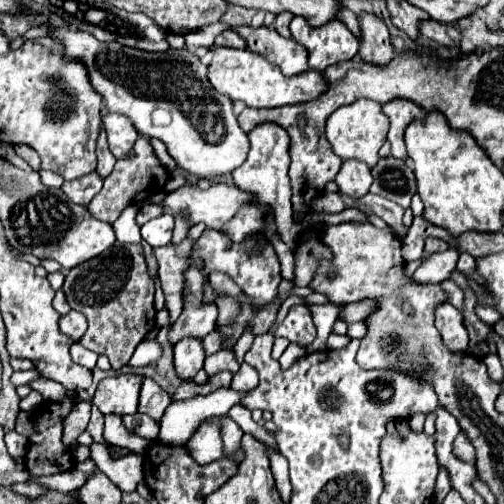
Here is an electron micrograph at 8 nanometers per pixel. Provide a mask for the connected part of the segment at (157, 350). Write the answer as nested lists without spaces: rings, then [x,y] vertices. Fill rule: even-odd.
[[[151,338],[151,340],[143,340],[135,354],[131,356],[129,360],[129,366],[149,366],[149,364],[155,364],[159,358],[161,358],[163,350],[161,350],[161,344],[157,342],[157,338]]]

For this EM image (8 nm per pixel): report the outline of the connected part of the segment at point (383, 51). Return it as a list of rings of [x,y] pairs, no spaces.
[[[361,12],[359,24],[361,24],[361,50],[359,50],[361,58],[371,64],[387,64],[395,56],[395,50],[391,46],[391,36],[385,22],[371,12]]]

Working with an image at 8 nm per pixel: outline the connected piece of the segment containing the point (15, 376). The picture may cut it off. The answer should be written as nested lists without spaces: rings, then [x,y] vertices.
[[[31,369],[27,371],[14,372],[11,376],[11,382],[18,387],[41,378],[43,378],[43,376],[41,376],[41,372],[38,372],[36,369]]]

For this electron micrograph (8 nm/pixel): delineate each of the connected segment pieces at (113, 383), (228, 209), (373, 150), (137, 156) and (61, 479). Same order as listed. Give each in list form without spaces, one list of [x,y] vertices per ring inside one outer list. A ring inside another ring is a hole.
[[[117,374],[103,378],[91,398],[91,404],[95,404],[103,414],[135,414],[141,382],[143,376],[139,374]]]
[[[213,182],[209,190],[199,190],[199,188],[191,186],[191,184],[187,184],[187,186],[183,186],[183,188],[171,192],[171,194],[165,198],[165,202],[163,202],[161,206],[165,208],[165,212],[169,212],[169,214],[175,216],[172,242],[173,244],[179,244],[179,242],[185,238],[185,234],[187,234],[187,230],[189,230],[191,224],[205,222],[205,224],[207,224],[209,228],[213,228],[213,230],[223,230],[223,226],[225,226],[245,204],[251,204],[251,202],[253,202],[253,196],[251,196],[249,192],[241,192],[241,188],[237,188],[235,184]],[[181,210],[187,210],[187,212],[189,212],[189,220],[187,220],[187,222],[185,222],[185,218],[179,216]]]
[[[357,100],[349,106],[337,108],[327,118],[327,126],[325,126],[327,140],[341,160],[355,158],[355,160],[361,160],[369,166],[377,164],[379,148],[387,140],[387,130],[389,130],[389,118],[381,112],[381,104],[377,104],[373,100]]]
[[[137,142],[137,146],[133,148],[133,152],[127,158],[117,160],[113,172],[105,178],[103,190],[89,202],[87,210],[95,218],[113,224],[119,218],[119,214],[123,212],[125,206],[149,200],[155,192],[161,192],[165,188],[167,180],[169,180],[169,170],[161,164],[161,160],[157,158],[153,146],[149,142]]]
[[[87,458],[85,462],[77,462],[67,472],[59,472],[53,476],[35,476],[35,478],[37,478],[37,484],[41,484],[43,488],[57,490],[57,492],[71,492],[81,488],[89,480],[89,476],[97,470],[99,470],[97,464],[91,458]]]

